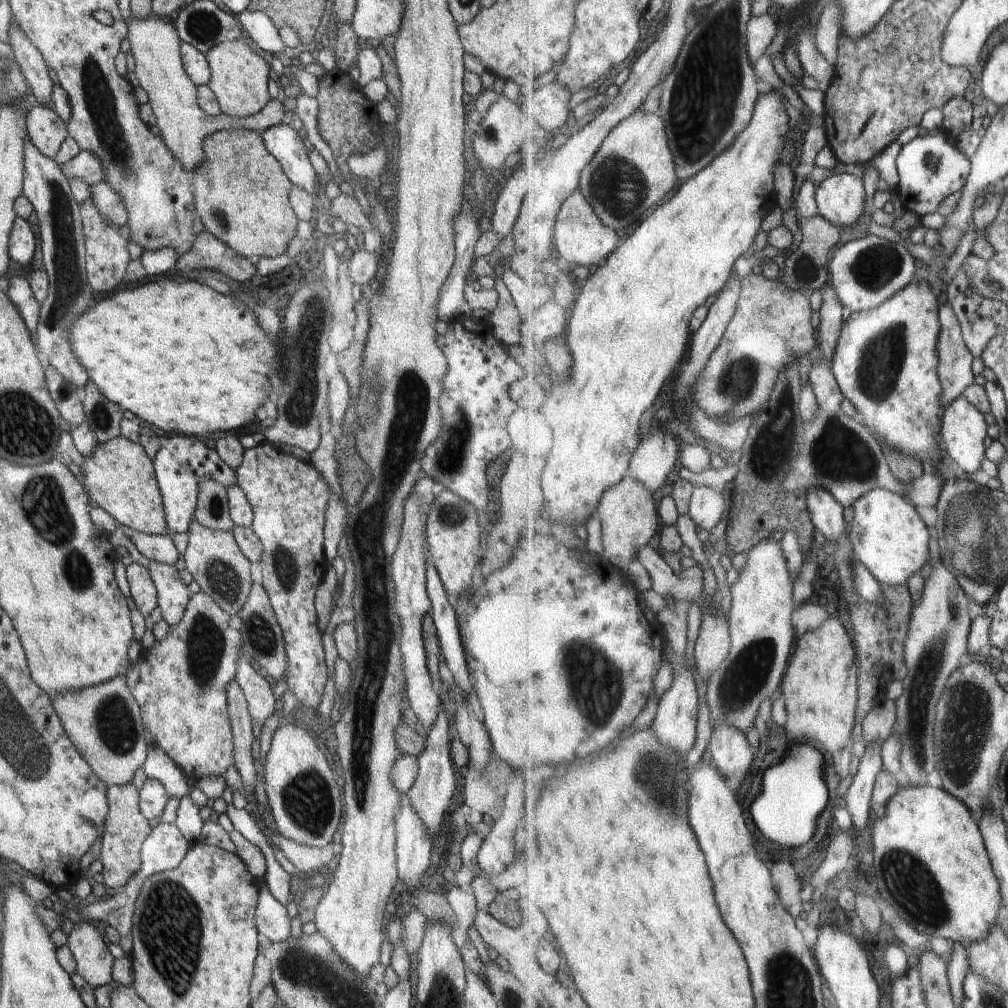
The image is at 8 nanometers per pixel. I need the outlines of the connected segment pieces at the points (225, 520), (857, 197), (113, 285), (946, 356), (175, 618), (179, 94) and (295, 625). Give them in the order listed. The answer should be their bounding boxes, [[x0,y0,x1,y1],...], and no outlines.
[[194,478,235,530],[817,174,866,228],[79,198,131,295],[940,302,976,407],[147,561,190,627],[127,15,239,173],[235,442,331,711]]

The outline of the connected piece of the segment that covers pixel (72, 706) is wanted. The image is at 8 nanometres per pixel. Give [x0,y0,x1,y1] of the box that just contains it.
[49,676,148,788]

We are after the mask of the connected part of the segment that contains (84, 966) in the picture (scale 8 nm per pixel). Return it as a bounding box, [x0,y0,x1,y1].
[67,920,112,986]

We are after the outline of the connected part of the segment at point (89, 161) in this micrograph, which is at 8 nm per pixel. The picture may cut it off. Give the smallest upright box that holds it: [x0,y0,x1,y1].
[58,151,104,185]

